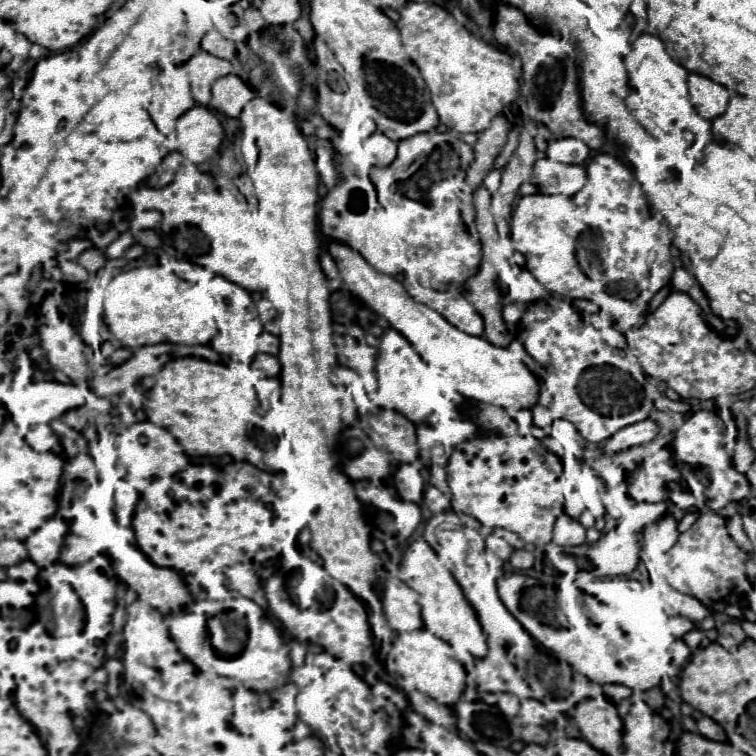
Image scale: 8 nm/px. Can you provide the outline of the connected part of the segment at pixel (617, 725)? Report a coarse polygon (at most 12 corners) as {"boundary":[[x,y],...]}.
{"boundary":[[581,699],[573,723],[601,753],[623,751],[621,717]]}

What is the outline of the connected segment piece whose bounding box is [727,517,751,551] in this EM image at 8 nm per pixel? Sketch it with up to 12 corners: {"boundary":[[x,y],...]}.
{"boundary":[[741,519],[727,521],[731,537],[743,551],[751,551],[751,541],[743,531]]}

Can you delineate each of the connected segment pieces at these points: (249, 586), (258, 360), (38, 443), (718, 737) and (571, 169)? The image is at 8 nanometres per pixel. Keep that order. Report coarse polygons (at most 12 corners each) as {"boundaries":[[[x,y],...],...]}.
{"boundaries":[[[255,563],[225,571],[227,587],[251,597],[257,591]],[[259,353],[259,365],[269,377],[281,375],[281,361],[275,355]],[[33,425],[25,439],[35,451],[63,453],[47,425]],[[711,717],[697,721],[699,733],[715,739],[727,741],[725,729],[717,725]],[[539,157],[533,185],[573,197],[587,181],[581,165]]]}

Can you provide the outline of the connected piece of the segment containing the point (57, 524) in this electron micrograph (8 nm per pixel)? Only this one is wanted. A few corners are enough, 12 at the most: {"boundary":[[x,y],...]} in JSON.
{"boundary":[[45,519],[25,541],[27,557],[39,565],[57,561],[69,527]]}

